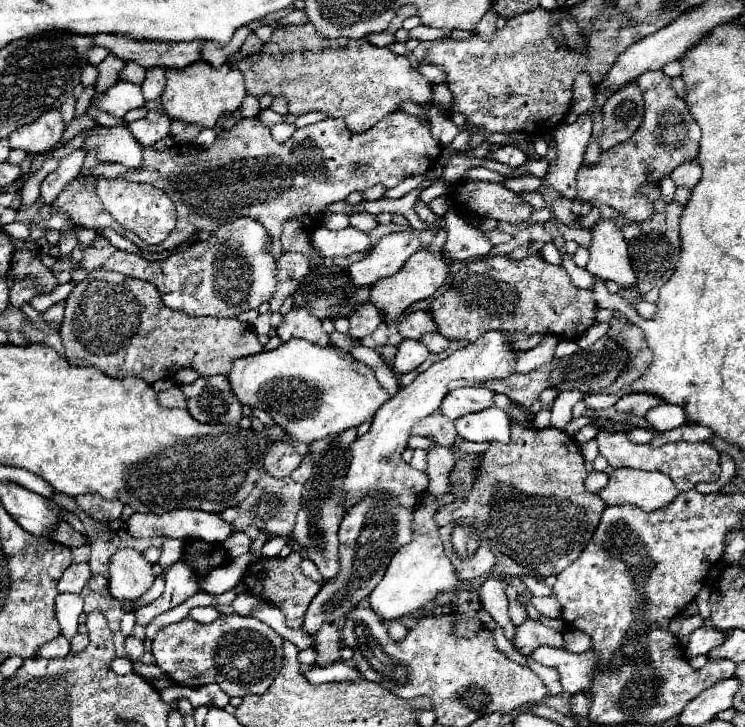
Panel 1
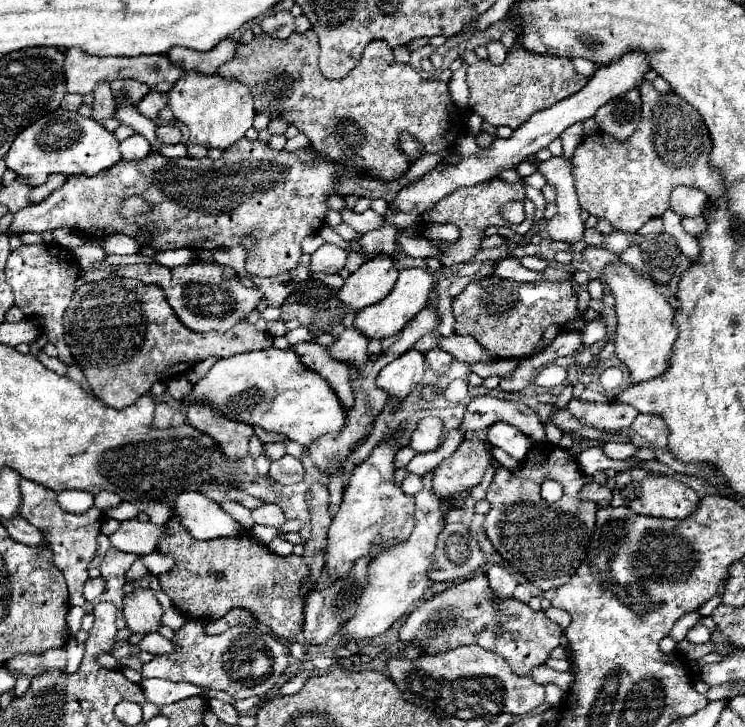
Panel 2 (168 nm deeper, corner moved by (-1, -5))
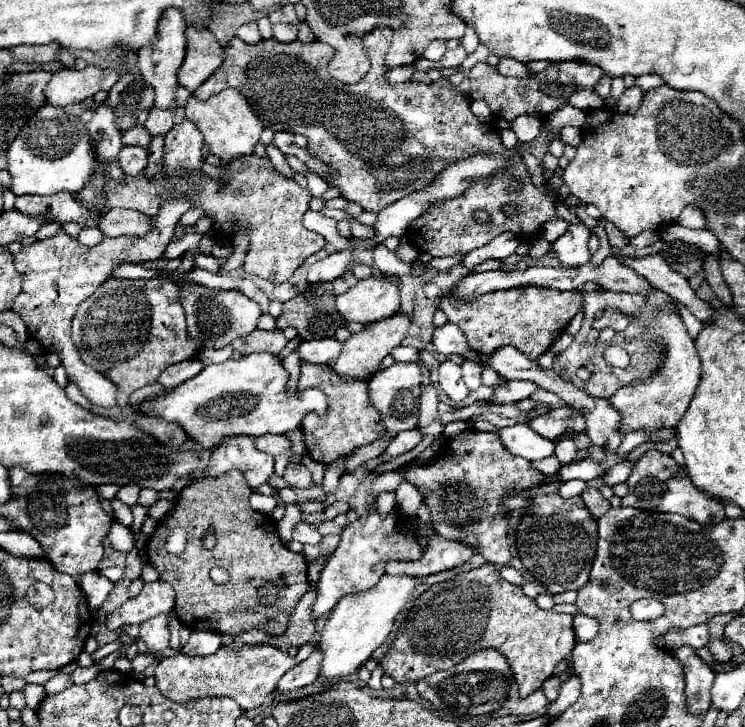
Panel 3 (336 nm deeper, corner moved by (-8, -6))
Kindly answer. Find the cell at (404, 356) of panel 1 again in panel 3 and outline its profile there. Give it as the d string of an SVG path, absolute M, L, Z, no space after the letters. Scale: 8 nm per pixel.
M394 362L390 368L376 372L368 380L368 396L372 406L386 416L386 430L390 434L398 434L402 430L412 430L418 426L418 404L420 404L420 368L418 364L402 364Z

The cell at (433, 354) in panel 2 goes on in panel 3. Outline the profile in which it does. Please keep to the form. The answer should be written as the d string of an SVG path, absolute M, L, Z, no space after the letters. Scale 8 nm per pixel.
M454 362L440 364L438 382L440 382L440 388L444 390L444 394L454 402L460 402L468 396L468 388L464 386L464 380L462 380L462 370Z

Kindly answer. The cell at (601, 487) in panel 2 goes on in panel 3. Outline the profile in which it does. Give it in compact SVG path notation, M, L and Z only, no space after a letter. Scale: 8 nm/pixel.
M586 488L582 492L582 500L584 500L586 508L592 512L594 520L600 520L610 510L610 500L606 500L596 488Z

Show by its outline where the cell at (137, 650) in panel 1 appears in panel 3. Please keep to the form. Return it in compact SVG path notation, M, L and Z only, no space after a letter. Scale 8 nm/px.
M202 630L202 632L192 632L190 634L190 640L188 644L182 648L184 654L190 654L190 656L204 656L204 654L214 654L220 646L222 646L222 634L218 632L208 632L208 630Z

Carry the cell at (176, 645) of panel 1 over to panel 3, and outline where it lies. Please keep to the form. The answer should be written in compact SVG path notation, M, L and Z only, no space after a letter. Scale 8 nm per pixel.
M268 644L244 646L240 650L222 646L216 654L210 656L186 656L180 652L172 658L164 658L158 662L154 676L158 690L172 702L186 704L190 700L208 696L228 696L236 700L240 708L250 710L262 706L272 696L280 676L286 674L292 666L296 666L296 660L292 656Z

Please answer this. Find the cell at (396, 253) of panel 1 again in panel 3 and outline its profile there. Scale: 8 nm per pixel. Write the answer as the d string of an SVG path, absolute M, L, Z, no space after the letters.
M390 278L358 280L354 288L336 296L336 310L346 322L378 322L400 312L400 292Z

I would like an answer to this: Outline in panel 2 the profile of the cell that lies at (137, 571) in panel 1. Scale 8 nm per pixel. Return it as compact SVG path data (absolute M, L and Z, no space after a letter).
M135 587L123 597L123 617L133 633L151 633L161 627L163 609L149 587Z

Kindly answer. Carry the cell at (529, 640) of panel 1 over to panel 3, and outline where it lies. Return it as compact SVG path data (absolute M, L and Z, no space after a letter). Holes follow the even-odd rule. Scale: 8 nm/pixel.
M482 566L470 572L462 572L446 582L434 584L428 590L424 590L416 600L414 606L408 610L404 624L400 626L392 646L388 648L381 666L388 676L392 676L396 682L418 682L438 670L450 670L458 662L462 662L466 656L482 650L482 648L494 648L500 654L506 656L508 666L516 678L520 698L530 696L532 692L540 690L544 680L548 680L558 666L558 662L566 660L570 652L576 646L576 636L572 628L572 616L570 614L556 614L554 610L542 610L536 606L532 598L528 598L520 586L514 586L506 582L496 566ZM482 616L488 616L482 632Z

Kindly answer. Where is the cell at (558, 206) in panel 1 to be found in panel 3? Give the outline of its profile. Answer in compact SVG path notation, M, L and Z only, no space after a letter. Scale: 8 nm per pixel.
M654 254L654 256L646 256L646 258L626 258L626 256L616 256L620 262L628 264L630 268L634 268L636 272L640 272L642 276L646 276L658 290L666 292L668 296L672 296L672 300L680 302L682 306L686 306L700 322L710 324L714 318L712 306L704 300L700 300L694 290L690 288L688 280L674 272L666 260L662 258L662 254Z

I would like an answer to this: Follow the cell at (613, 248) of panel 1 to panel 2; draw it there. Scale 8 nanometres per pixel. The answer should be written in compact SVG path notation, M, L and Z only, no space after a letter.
M615 259L605 265L605 281L615 297L617 307L617 333L615 333L615 355L629 367L633 383L655 377L665 369L665 361L669 359L669 347L677 337L677 329L673 327L673 307L661 295L655 281L641 277L631 265Z

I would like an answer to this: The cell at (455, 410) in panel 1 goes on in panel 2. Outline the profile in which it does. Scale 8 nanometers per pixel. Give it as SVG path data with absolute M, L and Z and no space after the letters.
M489 395L471 399L461 427L465 431L485 431L499 421L517 427L525 435L531 435L535 443L545 443L545 427L533 409L517 401L505 401Z

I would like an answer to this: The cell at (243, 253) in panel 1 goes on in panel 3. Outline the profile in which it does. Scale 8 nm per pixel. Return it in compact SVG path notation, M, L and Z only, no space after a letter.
M200 286L200 292L184 292L184 288L180 288L180 300L186 310L188 336L202 350L224 348L234 338L240 338L240 336L256 330L258 318L262 314L260 306L254 300L250 300L248 296L244 296L236 290L214 290L214 288Z

